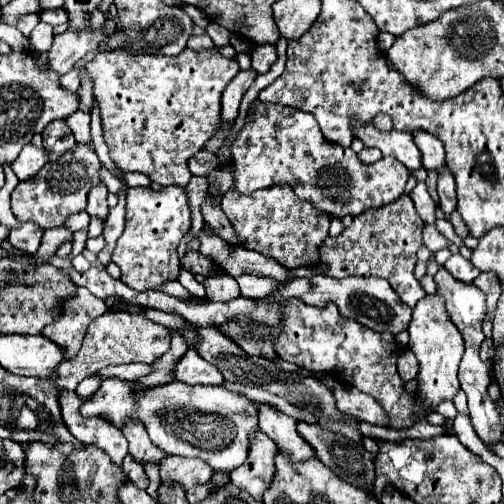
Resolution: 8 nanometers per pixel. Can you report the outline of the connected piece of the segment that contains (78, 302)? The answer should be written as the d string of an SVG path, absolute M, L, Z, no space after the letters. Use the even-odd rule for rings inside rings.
M76 288L76 292L60 304L60 308L62 312L58 320L44 326L42 336L62 348L64 360L72 360L82 346L88 324L102 312L108 312L108 306L90 290Z

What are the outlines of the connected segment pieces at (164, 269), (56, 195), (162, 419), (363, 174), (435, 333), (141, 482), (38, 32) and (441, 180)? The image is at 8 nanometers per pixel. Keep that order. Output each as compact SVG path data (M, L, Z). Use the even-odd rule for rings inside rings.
M166 186L160 192L152 188L128 188L126 192L126 228L118 238L112 262L122 270L122 282L136 290L158 290L164 282L176 280L180 270L178 244L190 230L192 212L182 186Z
M78 144L74 152L60 156L56 162L46 164L34 180L22 180L12 192L12 212L20 222L34 222L40 228L58 228L66 216L82 212L86 208L86 194L92 186L100 184L98 156L88 148Z
M112 378L102 380L100 388L84 400L80 406L80 414L84 418L104 418L112 422L116 428L124 428L128 420L140 420L146 426L146 432L154 446L164 450L166 454L176 454L184 458L200 458L206 464L214 468L214 472L232 472L246 460L246 446L248 446L248 434L250 430L256 430L258 426L258 414L254 410L252 400L248 400L242 394L236 394L232 390L226 390L222 386L186 386L182 382L170 382L160 384L154 388L140 388L134 390L134 382Z
M254 100L250 108L252 114L248 114L242 132L232 144L232 164L236 166L236 192L252 194L256 190L272 188L276 184L288 184L294 188L294 194L298 194L298 198L314 202L314 206L334 218L344 218L346 214L358 216L362 214L362 210L394 202L394 198L404 192L410 172L396 158L382 158L380 162L364 164L352 152L352 148L342 148L326 142L326 138L322 138L318 122L308 112L292 110L278 104L264 104L260 100Z
M426 294L418 302L418 306L414 306L408 332L410 332L408 348L416 354L416 358L420 362L418 396L422 398L422 410L416 414L416 420L424 420L430 412L436 410L438 402L452 400L460 392L458 364L460 364L462 354L464 354L462 352L464 350L464 340L462 340L460 330L452 324L450 316L446 314L444 300L438 294Z
M127 454L122 463L124 473L128 478L140 489L146 490L149 485L149 479L145 474L142 465L135 462L135 460Z
M38 22L36 30L34 30L32 36L30 36L32 50L36 50L36 52L48 52L50 46L52 46L52 38L54 38L52 26L48 26L48 24L44 24L44 22Z
M444 166L438 172L438 196L440 196L440 208L446 214L446 218L450 218L450 214L456 210L456 186L454 186L454 176L448 170L448 166Z

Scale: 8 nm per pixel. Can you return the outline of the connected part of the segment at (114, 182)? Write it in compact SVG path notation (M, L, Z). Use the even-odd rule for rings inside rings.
M102 168L102 170L100 170L100 178L102 178L102 182L108 186L108 190L110 190L110 192L118 194L118 190L120 190L120 184L122 184L122 182L120 182L116 176L112 176L106 168Z

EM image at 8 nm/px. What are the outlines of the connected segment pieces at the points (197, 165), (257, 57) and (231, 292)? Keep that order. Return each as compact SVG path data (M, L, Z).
M206 150L194 154L194 156L188 160L188 170L190 170L194 176L208 176L216 166L218 166L216 154L210 154L210 152L206 152Z
M260 44L260 46L254 46L252 52L252 70L254 72L268 72L270 66L276 62L276 46L274 44Z
M222 268L218 270L216 276L208 276L204 286L208 290L208 300L212 300L212 302L226 302L226 300L240 296L236 280L230 274L226 274L226 270L222 270Z

